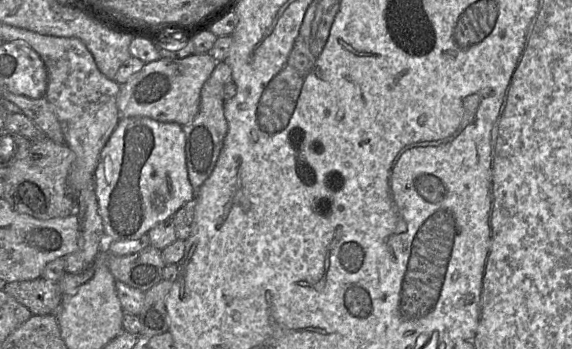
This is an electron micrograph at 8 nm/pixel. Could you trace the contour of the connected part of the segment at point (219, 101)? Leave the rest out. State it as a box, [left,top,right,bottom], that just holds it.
[181,62,232,192]

